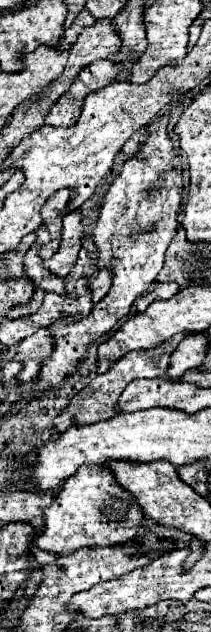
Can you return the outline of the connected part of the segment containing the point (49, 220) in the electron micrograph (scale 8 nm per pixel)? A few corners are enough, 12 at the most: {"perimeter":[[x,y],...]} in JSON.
{"perimeter":[[62,188],[42,208],[42,224],[50,232],[50,242],[38,252],[44,260],[60,246],[62,216],[60,208],[68,202]]}

